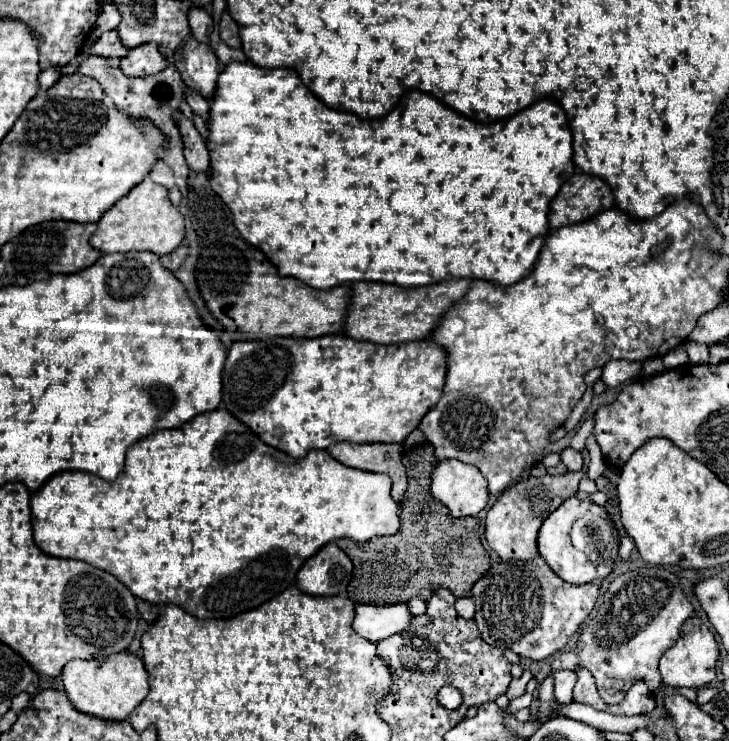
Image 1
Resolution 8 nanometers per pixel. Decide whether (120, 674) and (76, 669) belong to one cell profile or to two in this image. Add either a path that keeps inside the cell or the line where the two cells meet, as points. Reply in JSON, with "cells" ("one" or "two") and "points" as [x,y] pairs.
{"cells":"one","points":[[100,681]]}

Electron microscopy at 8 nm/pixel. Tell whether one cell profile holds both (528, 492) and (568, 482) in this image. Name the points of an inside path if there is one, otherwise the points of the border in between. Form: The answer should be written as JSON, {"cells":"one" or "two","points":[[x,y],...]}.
{"cells":"one","points":[[548,487]]}

